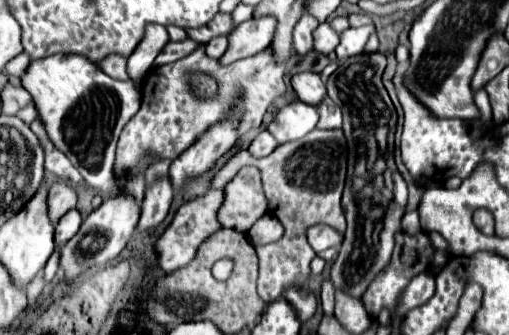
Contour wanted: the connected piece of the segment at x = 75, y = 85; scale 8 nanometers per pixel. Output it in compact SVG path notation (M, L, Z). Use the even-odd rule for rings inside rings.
M57 54L45 60L33 60L21 82L31 94L51 142L85 178L89 178L87 182L95 186L105 200L121 194L113 178L115 144L121 128L137 112L131 108L137 108L139 102L123 102L121 82L113 80L95 62L79 54Z

